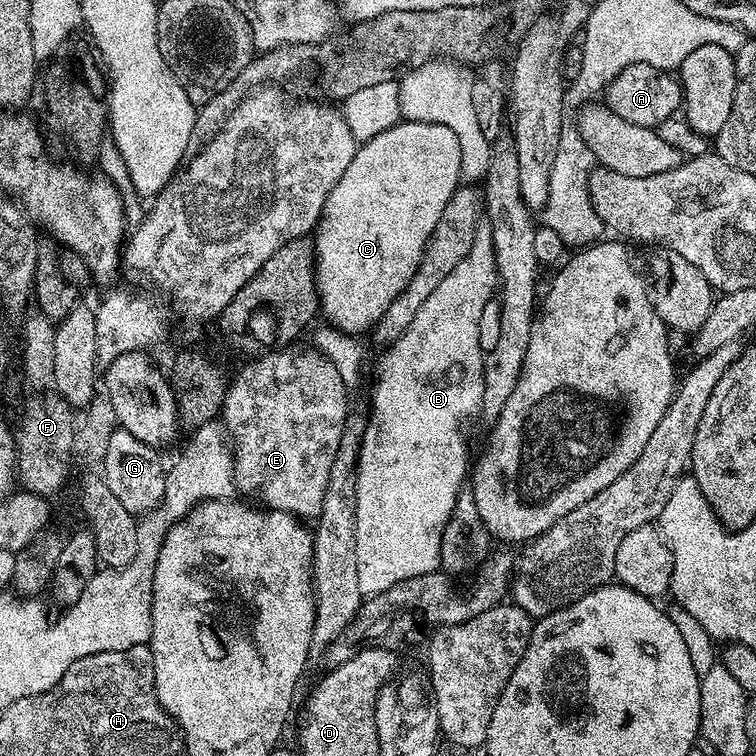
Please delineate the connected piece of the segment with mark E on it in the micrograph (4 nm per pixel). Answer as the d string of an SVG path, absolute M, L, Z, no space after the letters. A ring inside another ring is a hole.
M308 346L301 352L288 352L292 350L268 350L257 360L252 360L236 377L231 377L230 383L224 389L224 406L222 409L222 423L226 429L226 435L232 445L232 480L245 492L246 495L264 496L263 503L269 509L277 512L291 512L297 518L304 516L319 517L322 504L326 498L326 486L330 482L330 466L334 466L336 451L340 448L342 434L346 425L349 423L348 417L348 392L346 381L342 374L337 370L336 363L317 352L315 347Z

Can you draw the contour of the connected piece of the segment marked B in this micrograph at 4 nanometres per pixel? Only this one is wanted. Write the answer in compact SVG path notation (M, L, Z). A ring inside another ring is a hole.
M478 234L474 238L474 246L470 246L470 254L442 278L442 283L431 292L430 298L422 302L418 314L401 336L383 349L384 357L376 368L376 385L372 388L372 413L366 419L364 436L360 440L360 458L356 461L356 529L354 530L354 550L358 554L358 586L365 597L377 596L380 592L390 590L398 582L406 582L410 578L418 578L427 572L437 571L440 559L440 543L442 530L450 518L454 502L462 490L462 480L470 470L470 456L468 448L464 445L464 432L460 427L467 416L475 417L480 410L482 402L482 386L484 385L484 358L485 345L480 345L480 319L484 316L484 307L488 299L493 299L497 291L496 263L494 262L494 246L492 237L488 234Z

